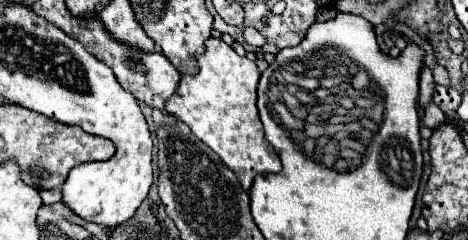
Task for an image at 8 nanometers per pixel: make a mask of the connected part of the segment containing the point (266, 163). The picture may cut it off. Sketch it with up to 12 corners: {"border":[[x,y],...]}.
{"border":[[221,39],[165,103],[237,175],[279,173],[257,65]]}

